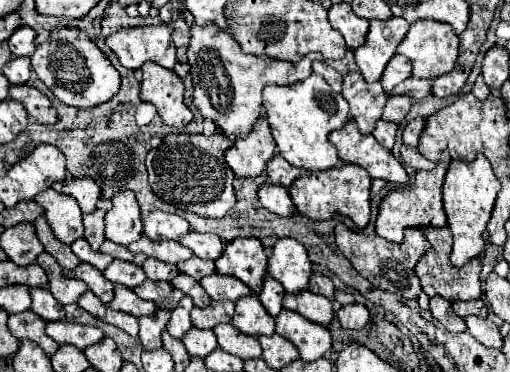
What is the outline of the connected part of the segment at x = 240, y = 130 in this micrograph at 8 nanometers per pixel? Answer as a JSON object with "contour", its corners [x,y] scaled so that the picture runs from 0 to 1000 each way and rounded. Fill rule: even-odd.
{"contour":[[[422,67],[375,73],[375,116],[371,116],[371,175],[375,207],[382,228],[378,277],[394,298],[402,320],[425,331],[437,363],[445,368],[484,368],[500,336],[500,325],[516,309],[512,245],[520,228],[578,228],[606,207],[610,164],[618,148],[594,153],[590,169],[563,169],[563,164],[535,164],[527,153],[484,148],[469,126],[469,116],[449,94],[433,89]]]}

